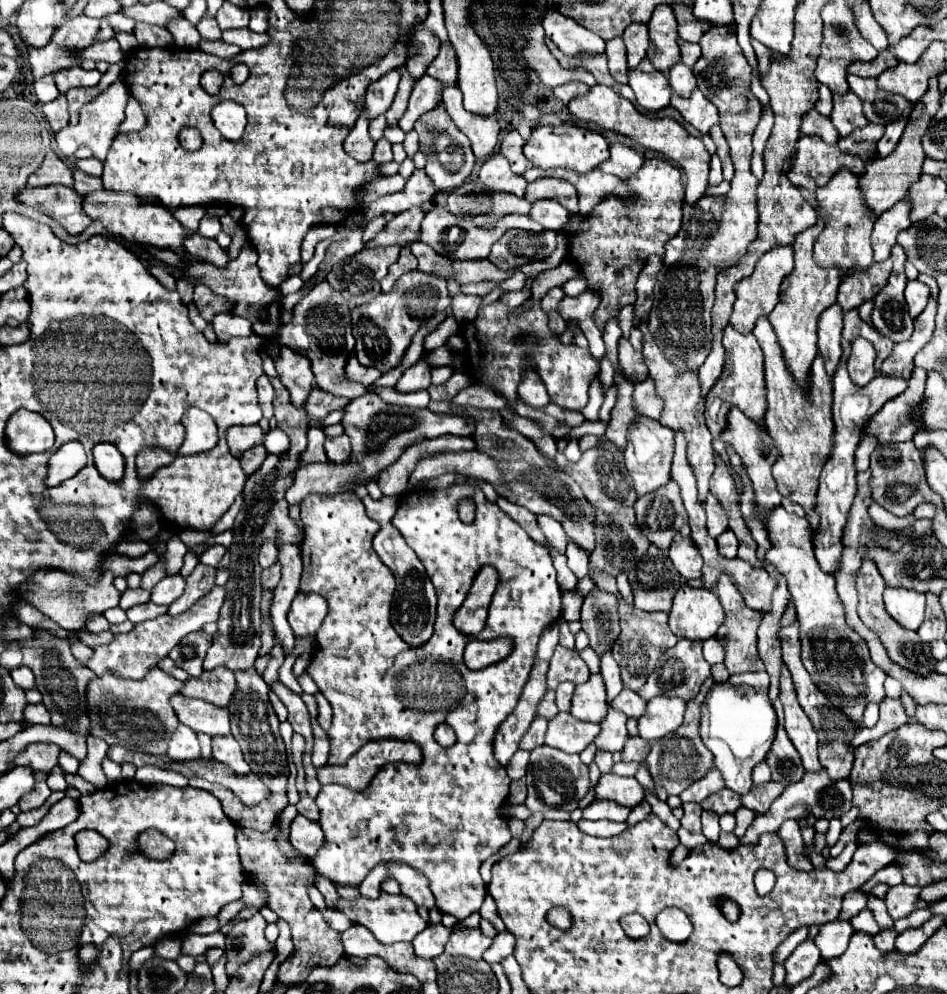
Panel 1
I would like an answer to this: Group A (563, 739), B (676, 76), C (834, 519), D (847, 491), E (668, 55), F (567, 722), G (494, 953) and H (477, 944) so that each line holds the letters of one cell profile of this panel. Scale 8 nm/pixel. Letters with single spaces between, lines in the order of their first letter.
A F
B
C D
E
G
H

